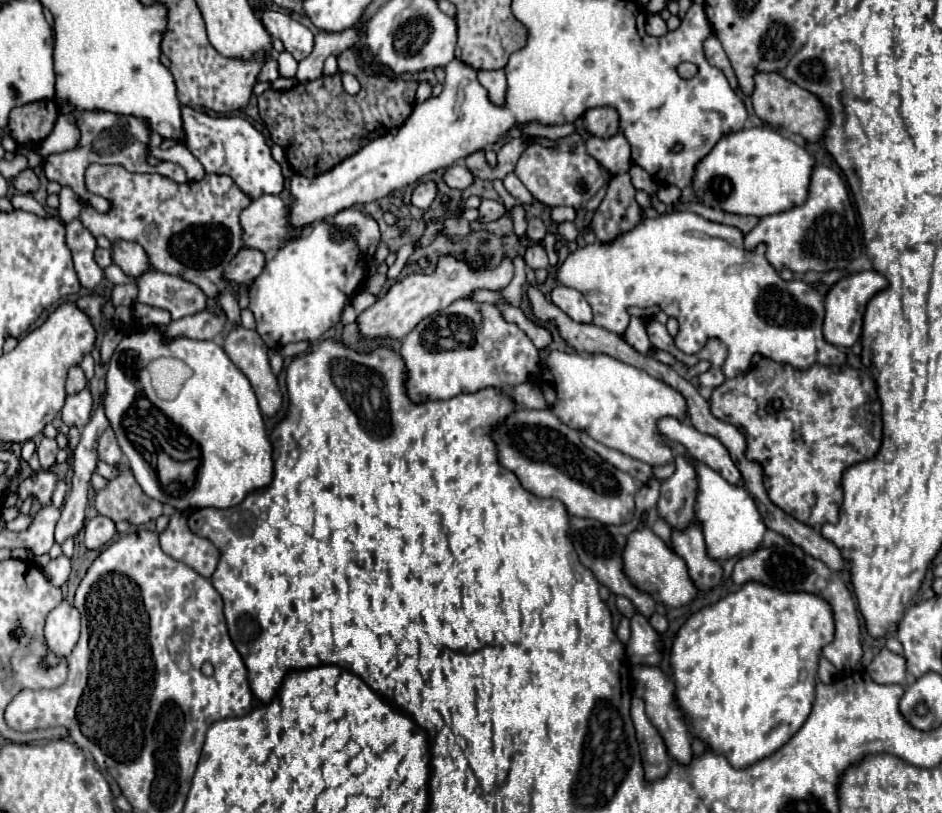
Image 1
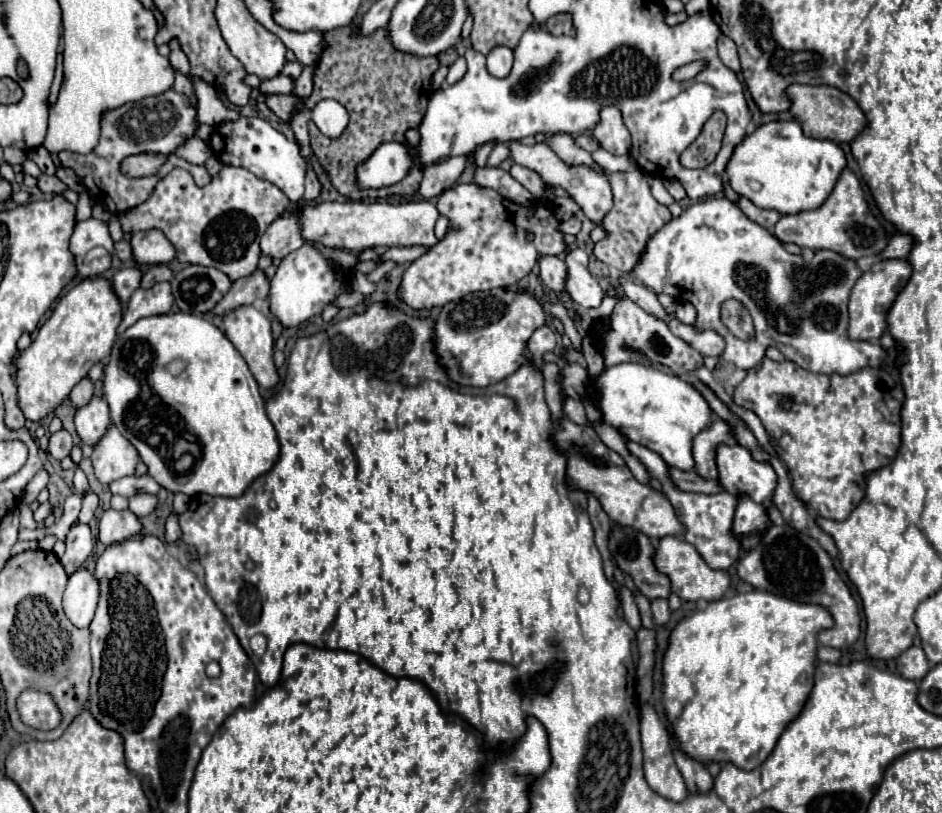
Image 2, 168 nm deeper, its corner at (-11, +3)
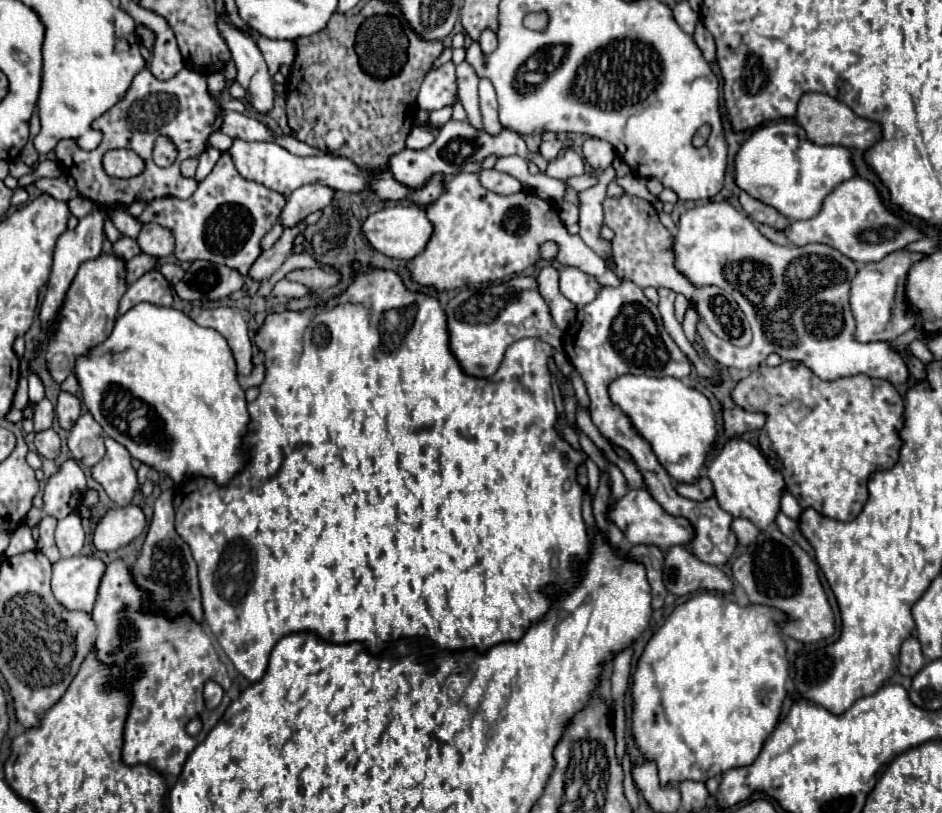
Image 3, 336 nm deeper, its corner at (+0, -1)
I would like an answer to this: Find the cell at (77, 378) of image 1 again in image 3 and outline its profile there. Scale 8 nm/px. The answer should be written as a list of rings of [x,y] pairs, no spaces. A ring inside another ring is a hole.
[[[61,393],[59,399],[57,399],[57,407],[55,407],[55,413],[57,413],[57,419],[59,419],[59,425],[61,429],[69,431],[73,427],[73,423],[77,421],[79,413],[81,413],[81,401],[71,395],[71,393]]]

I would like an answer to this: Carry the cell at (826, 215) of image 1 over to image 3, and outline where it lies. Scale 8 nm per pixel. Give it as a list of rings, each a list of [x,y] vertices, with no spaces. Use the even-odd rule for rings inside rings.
[[[853,177],[841,183],[831,195],[827,195],[819,215],[807,221],[793,221],[785,229],[785,235],[793,245],[807,245],[807,243],[831,245],[837,251],[841,251],[845,257],[859,263],[881,261],[887,253],[905,249],[909,243],[925,237],[925,233],[917,225],[889,211],[877,187],[863,177]]]

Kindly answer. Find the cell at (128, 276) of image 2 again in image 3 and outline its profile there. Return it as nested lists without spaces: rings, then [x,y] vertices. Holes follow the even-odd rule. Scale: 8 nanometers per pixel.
[[[147,253],[135,255],[133,259],[127,261],[127,283],[133,283],[141,275],[145,275],[147,271],[155,269],[157,263],[159,263],[159,257],[153,257],[153,255],[147,255]]]

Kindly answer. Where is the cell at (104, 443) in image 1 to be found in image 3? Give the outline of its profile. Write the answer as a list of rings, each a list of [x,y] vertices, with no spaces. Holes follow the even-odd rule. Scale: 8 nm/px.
[[[107,437],[105,447],[107,447],[105,457],[91,471],[93,471],[93,477],[105,489],[105,493],[109,495],[109,499],[119,507],[125,507],[131,503],[139,487],[137,471],[131,465],[129,451],[121,443]]]

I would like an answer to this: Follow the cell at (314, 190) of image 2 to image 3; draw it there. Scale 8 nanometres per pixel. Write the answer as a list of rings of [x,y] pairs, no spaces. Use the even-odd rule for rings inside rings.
[[[319,183],[303,185],[289,195],[279,221],[285,227],[293,227],[293,223],[297,223],[297,219],[305,219],[309,213],[313,213],[317,209],[325,209],[331,203],[333,195],[335,195],[335,191],[327,185],[319,185]]]

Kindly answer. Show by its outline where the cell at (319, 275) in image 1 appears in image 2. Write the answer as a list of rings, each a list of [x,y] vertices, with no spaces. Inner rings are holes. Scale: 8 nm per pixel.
[[[306,241],[300,249],[292,251],[280,261],[276,275],[270,281],[270,313],[282,327],[298,327],[314,315],[322,313],[326,305],[332,305],[344,293],[348,283],[348,273],[338,269],[336,261],[328,259],[316,245]]]

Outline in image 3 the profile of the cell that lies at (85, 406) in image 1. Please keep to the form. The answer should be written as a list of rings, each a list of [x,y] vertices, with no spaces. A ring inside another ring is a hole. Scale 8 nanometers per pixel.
[[[83,413],[69,431],[69,449],[81,467],[93,467],[105,455],[103,429],[93,415]]]

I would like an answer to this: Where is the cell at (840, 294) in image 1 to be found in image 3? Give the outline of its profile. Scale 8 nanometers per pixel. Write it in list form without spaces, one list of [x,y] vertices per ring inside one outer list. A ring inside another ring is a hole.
[[[899,249],[889,253],[887,257],[883,257],[877,263],[865,263],[857,277],[851,283],[851,311],[857,319],[857,331],[855,337],[857,341],[893,341],[899,335],[903,335],[905,331],[909,331],[915,323],[919,323],[921,315],[907,311],[907,303],[905,307],[897,307],[895,305],[895,297],[897,297],[897,287],[899,287],[899,279],[907,277],[909,267],[917,261],[925,259],[925,253],[913,253],[907,249]]]

